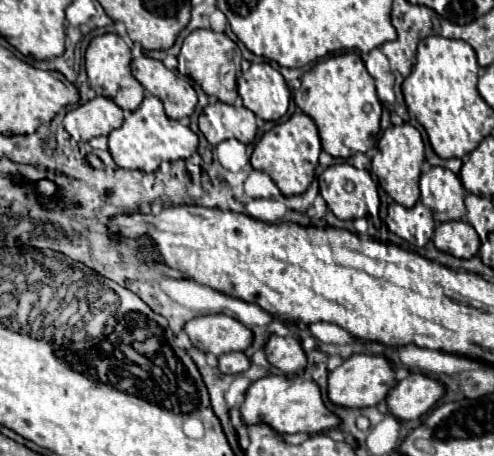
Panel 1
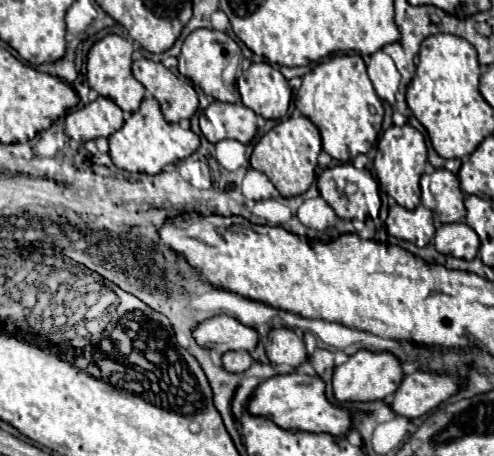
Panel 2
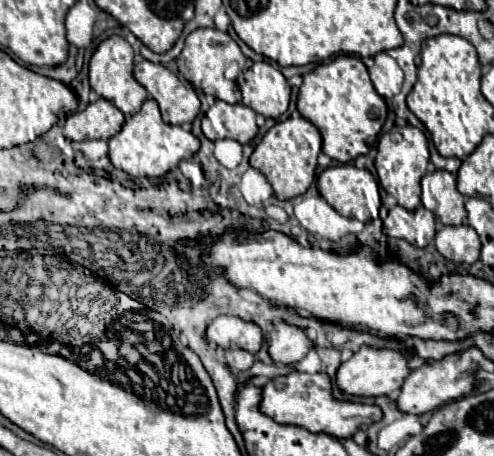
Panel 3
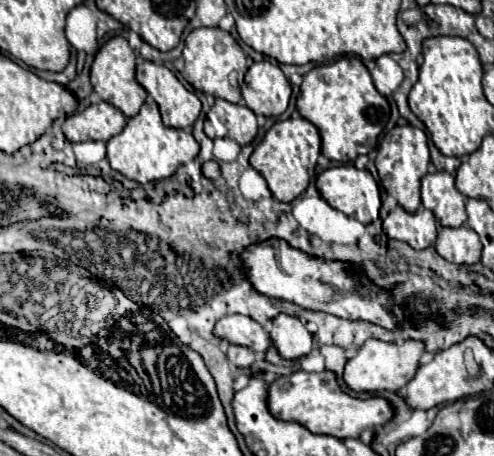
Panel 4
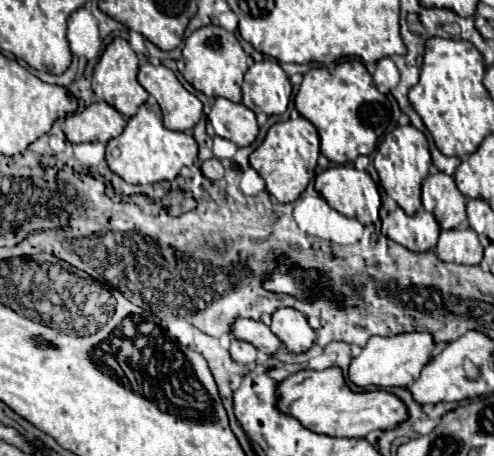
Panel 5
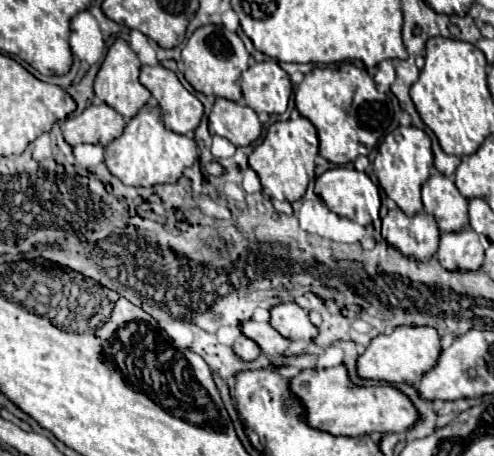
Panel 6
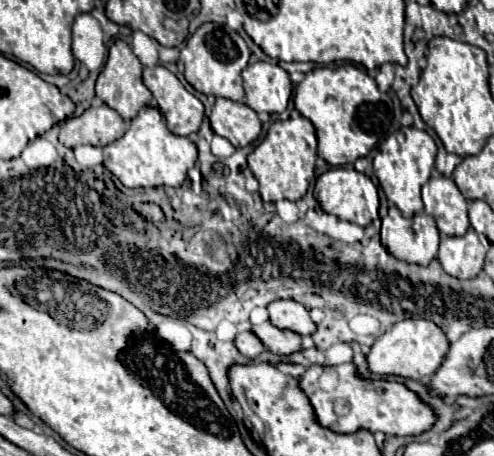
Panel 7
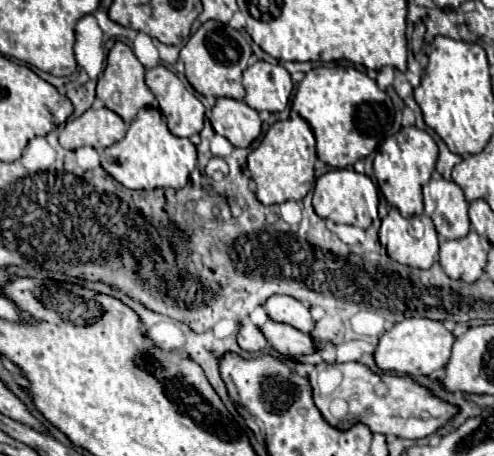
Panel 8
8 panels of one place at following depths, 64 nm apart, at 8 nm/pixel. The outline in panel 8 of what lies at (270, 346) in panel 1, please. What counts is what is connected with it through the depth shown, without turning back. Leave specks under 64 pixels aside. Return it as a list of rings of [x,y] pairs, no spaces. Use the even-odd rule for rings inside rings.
[[[274,294],[264,302],[264,310],[272,320],[290,324],[290,326],[298,328],[300,332],[310,334],[314,328],[314,320],[310,316],[310,310],[300,300],[296,300],[292,296]]]

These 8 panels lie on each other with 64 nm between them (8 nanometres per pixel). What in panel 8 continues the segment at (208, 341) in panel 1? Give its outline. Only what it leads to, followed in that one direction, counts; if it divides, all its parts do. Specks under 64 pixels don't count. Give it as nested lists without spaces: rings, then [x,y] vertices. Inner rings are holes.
[[[268,320],[264,326],[260,326],[260,330],[282,356],[314,354],[318,350],[318,342],[310,334],[304,334],[284,322]]]

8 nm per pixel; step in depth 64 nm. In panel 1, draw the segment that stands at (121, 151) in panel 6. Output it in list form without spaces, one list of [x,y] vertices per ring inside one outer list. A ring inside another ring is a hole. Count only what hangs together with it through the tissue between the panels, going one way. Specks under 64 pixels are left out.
[[[146,96],[138,106],[138,110],[130,112],[118,130],[110,132],[108,140],[110,140],[110,154],[120,168],[142,170],[142,172],[156,172],[162,162],[186,160],[198,148],[198,136],[188,126],[182,126],[178,120],[170,120],[164,114],[162,102],[154,96]]]

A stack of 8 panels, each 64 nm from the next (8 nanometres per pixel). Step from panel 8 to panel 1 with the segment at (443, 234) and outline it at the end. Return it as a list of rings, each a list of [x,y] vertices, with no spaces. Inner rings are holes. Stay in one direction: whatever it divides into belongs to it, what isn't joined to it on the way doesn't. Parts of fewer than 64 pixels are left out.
[[[432,168],[420,178],[420,200],[432,208],[436,222],[462,220],[466,216],[464,196],[466,190],[460,178],[448,168]]]

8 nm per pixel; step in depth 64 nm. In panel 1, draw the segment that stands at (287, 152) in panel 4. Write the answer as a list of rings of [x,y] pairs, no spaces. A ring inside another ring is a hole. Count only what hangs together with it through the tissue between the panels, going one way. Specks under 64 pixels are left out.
[[[294,114],[286,122],[276,124],[260,138],[260,142],[254,146],[254,152],[250,156],[250,164],[254,170],[266,172],[284,196],[294,196],[306,192],[310,182],[315,179],[318,156],[321,152],[318,128],[312,122],[312,118],[306,114]]]

